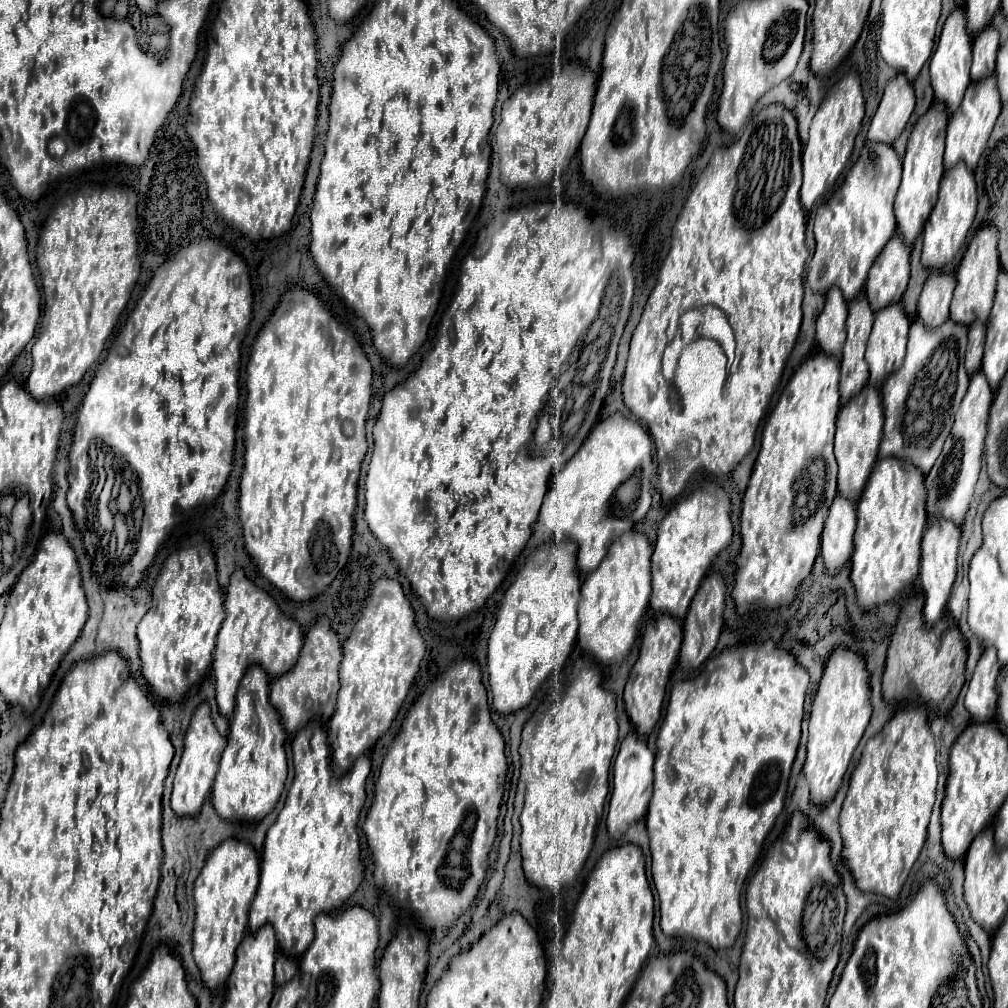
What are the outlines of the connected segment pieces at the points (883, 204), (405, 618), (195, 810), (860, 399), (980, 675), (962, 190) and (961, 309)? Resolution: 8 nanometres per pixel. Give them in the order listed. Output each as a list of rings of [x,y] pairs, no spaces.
[[[866,143],[860,159],[848,171],[844,185],[826,201],[814,223],[816,253],[808,265],[808,285],[816,293],[838,287],[846,301],[852,301],[866,283],[868,269],[896,231],[894,197],[902,179],[902,161],[892,145]]]
[[[382,577],[374,583],[364,615],[354,625],[342,649],[338,705],[328,729],[328,743],[332,749],[330,769],[334,777],[346,775],[354,761],[372,749],[390,729],[426,651],[424,639],[414,625],[414,609],[398,581]]]
[[[202,703],[192,715],[190,727],[188,727],[186,737],[184,737],[184,755],[182,755],[182,761],[178,765],[176,777],[174,777],[172,809],[176,815],[194,817],[200,813],[206,797],[210,795],[212,781],[214,781],[214,775],[218,771],[224,747],[226,747],[226,739],[214,727],[214,723],[210,719],[210,707],[208,707],[208,703]]]
[[[866,385],[850,403],[842,407],[836,421],[836,459],[838,459],[838,493],[850,501],[858,501],[864,485],[870,477],[870,471],[878,457],[878,447],[882,439],[882,427],[884,427],[884,407],[882,399],[876,387]]]
[[[994,647],[984,649],[966,693],[966,709],[970,711],[974,723],[986,723],[994,719],[996,701],[998,701],[996,679],[1000,667],[1002,665],[998,663],[998,655]]]
[[[958,163],[958,167],[954,167],[954,171],[944,173],[942,183],[940,183],[938,203],[936,203],[934,211],[930,213],[930,219],[928,219],[924,233],[922,233],[922,237],[924,237],[922,265],[924,267],[940,269],[954,259],[954,255],[964,245],[966,235],[974,223],[976,207],[978,207],[978,195],[976,195],[974,173],[966,167],[966,163]]]
[[[986,225],[982,229],[976,231],[974,239],[970,241],[964,259],[956,271],[956,289],[954,289],[954,299],[950,305],[950,319],[954,323],[962,323],[962,325],[972,325],[976,319],[986,323],[990,317],[990,309],[992,309],[992,301],[994,301],[994,293],[996,293],[996,277],[1000,273],[1000,259],[998,259],[998,233],[992,225]]]

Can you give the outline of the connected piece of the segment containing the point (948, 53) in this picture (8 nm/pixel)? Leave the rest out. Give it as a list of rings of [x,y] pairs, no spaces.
[[[954,9],[944,23],[938,47],[930,61],[934,97],[936,97],[936,103],[946,105],[948,115],[952,115],[960,107],[964,93],[970,85],[970,63],[972,63],[972,37],[968,37],[968,31],[966,31],[966,15],[962,9]]]

